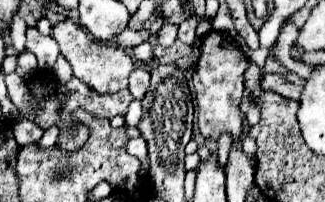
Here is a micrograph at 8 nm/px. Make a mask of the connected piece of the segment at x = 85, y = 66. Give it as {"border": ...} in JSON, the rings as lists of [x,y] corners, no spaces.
{"border":[[[70,18],[58,22],[52,28],[52,38],[56,38],[56,42],[60,44],[60,52],[70,62],[70,66],[74,70],[74,76],[80,78],[92,90],[106,94],[106,92],[120,92],[120,90],[128,88],[128,76],[134,70],[134,60],[122,48],[92,42],[86,36],[84,28],[78,26],[76,22],[72,22]]]}

